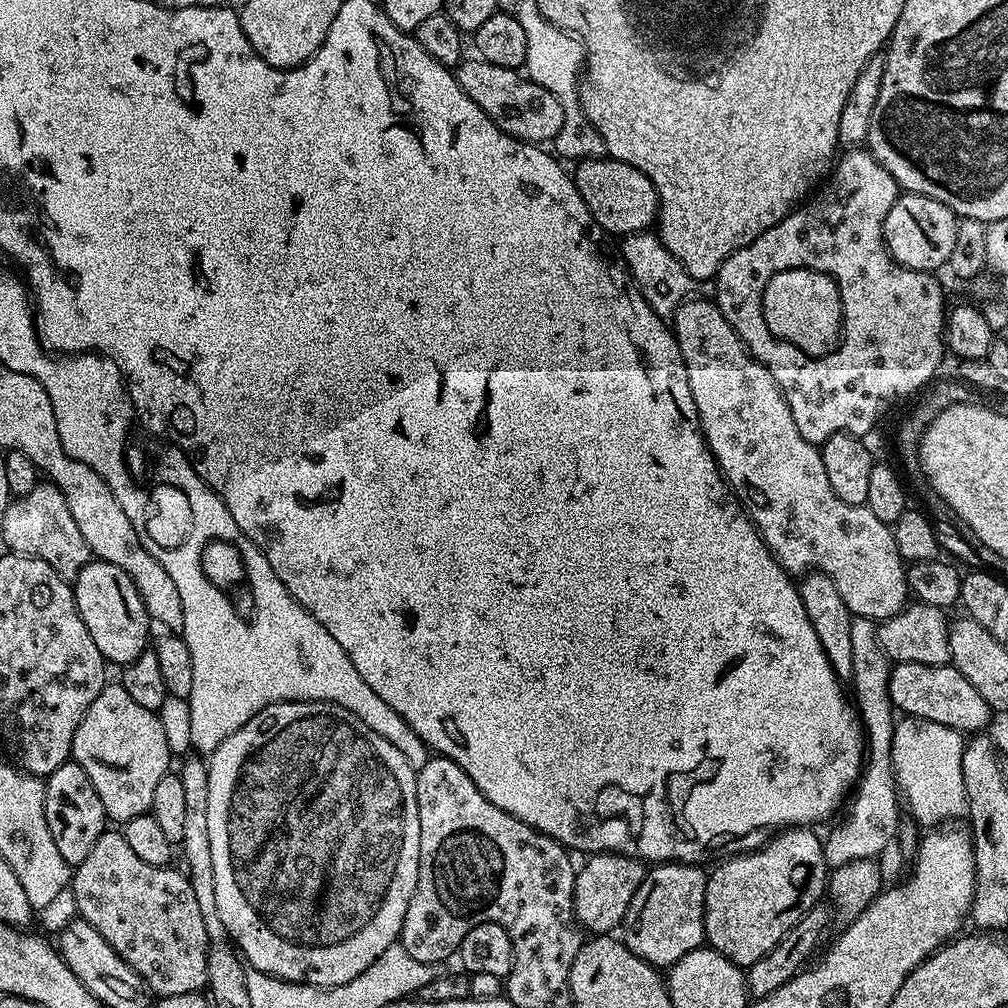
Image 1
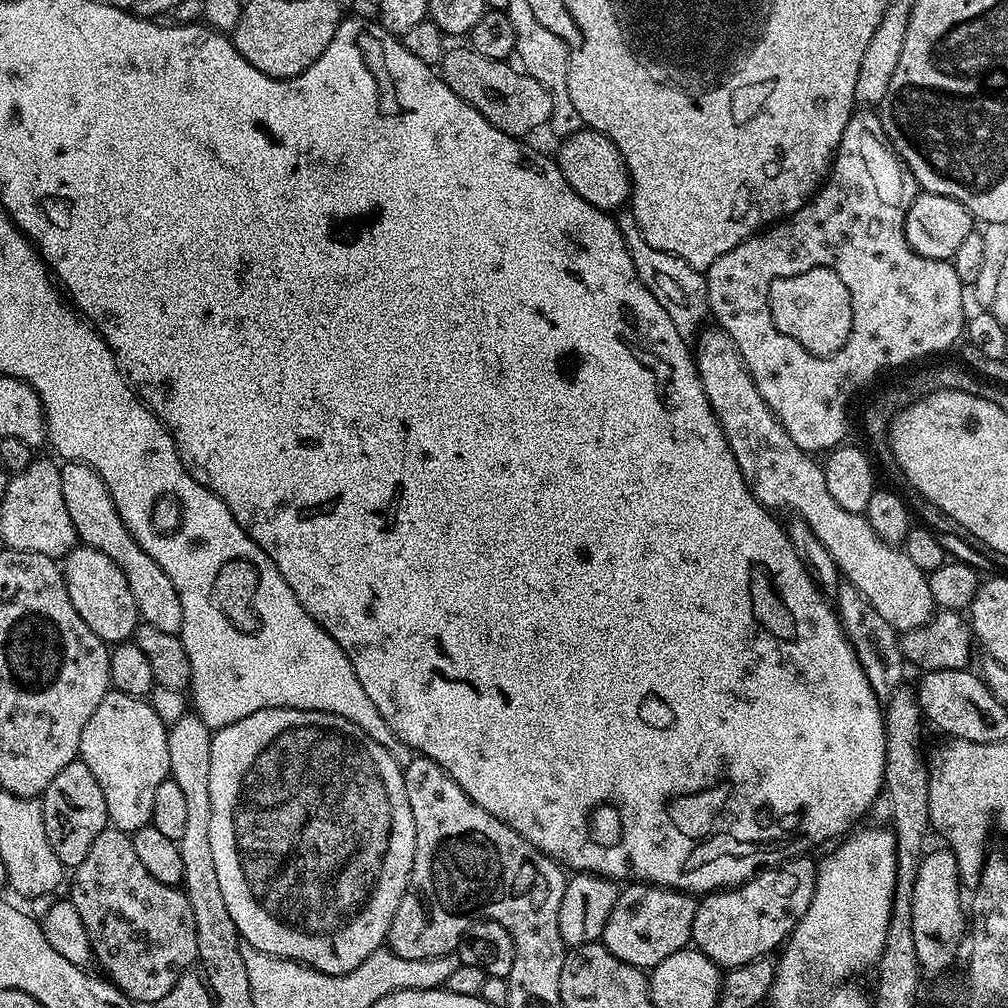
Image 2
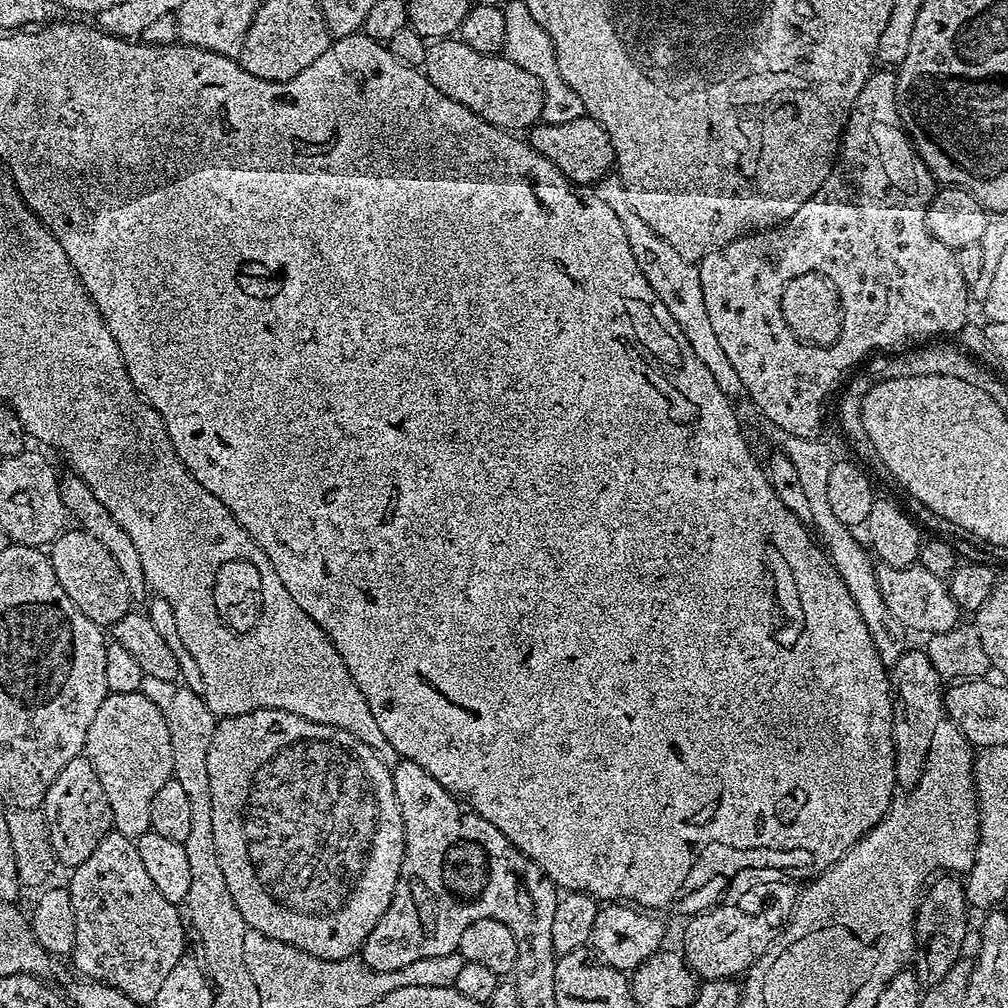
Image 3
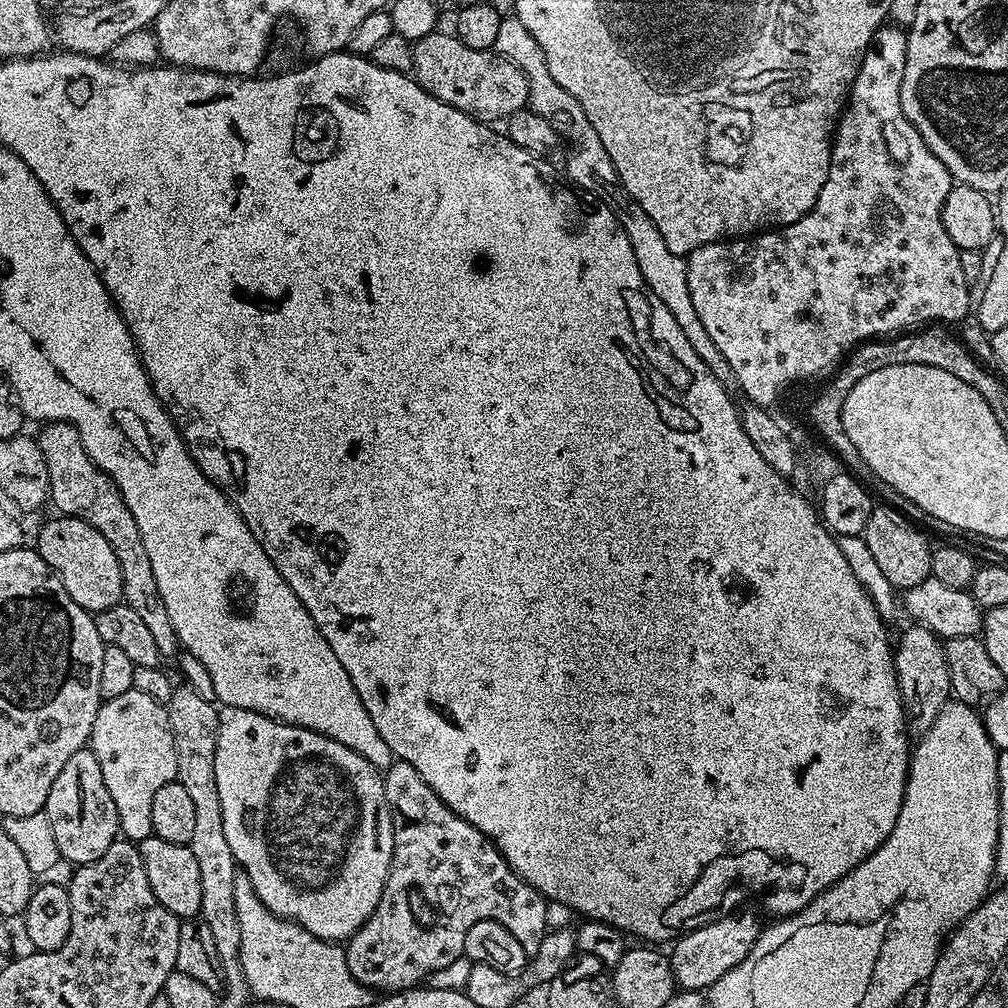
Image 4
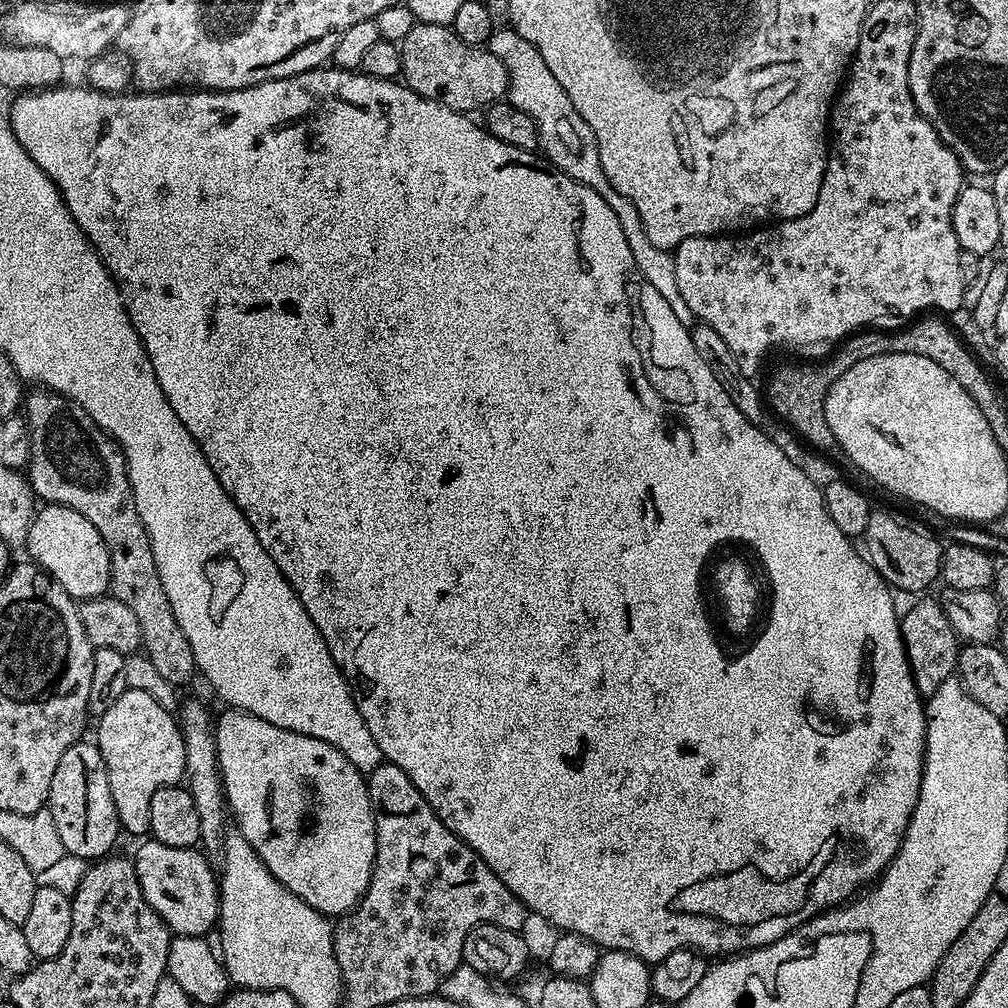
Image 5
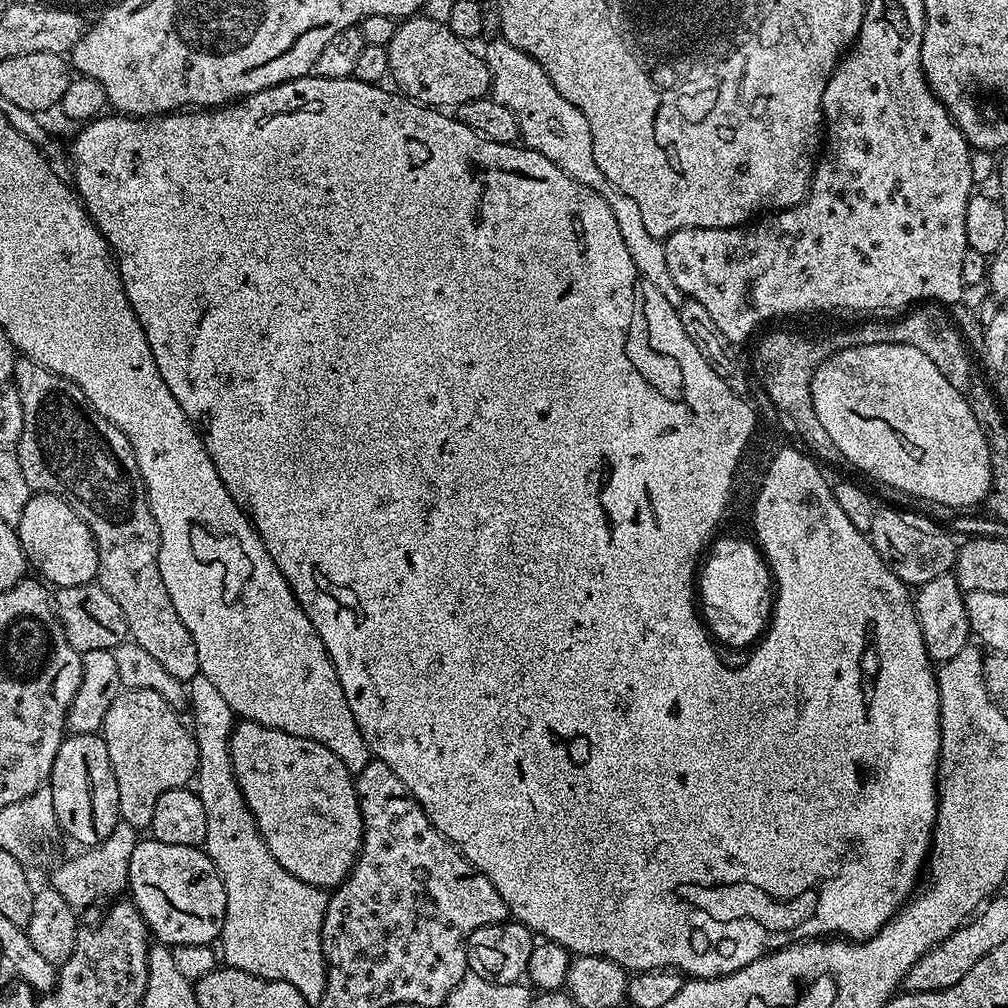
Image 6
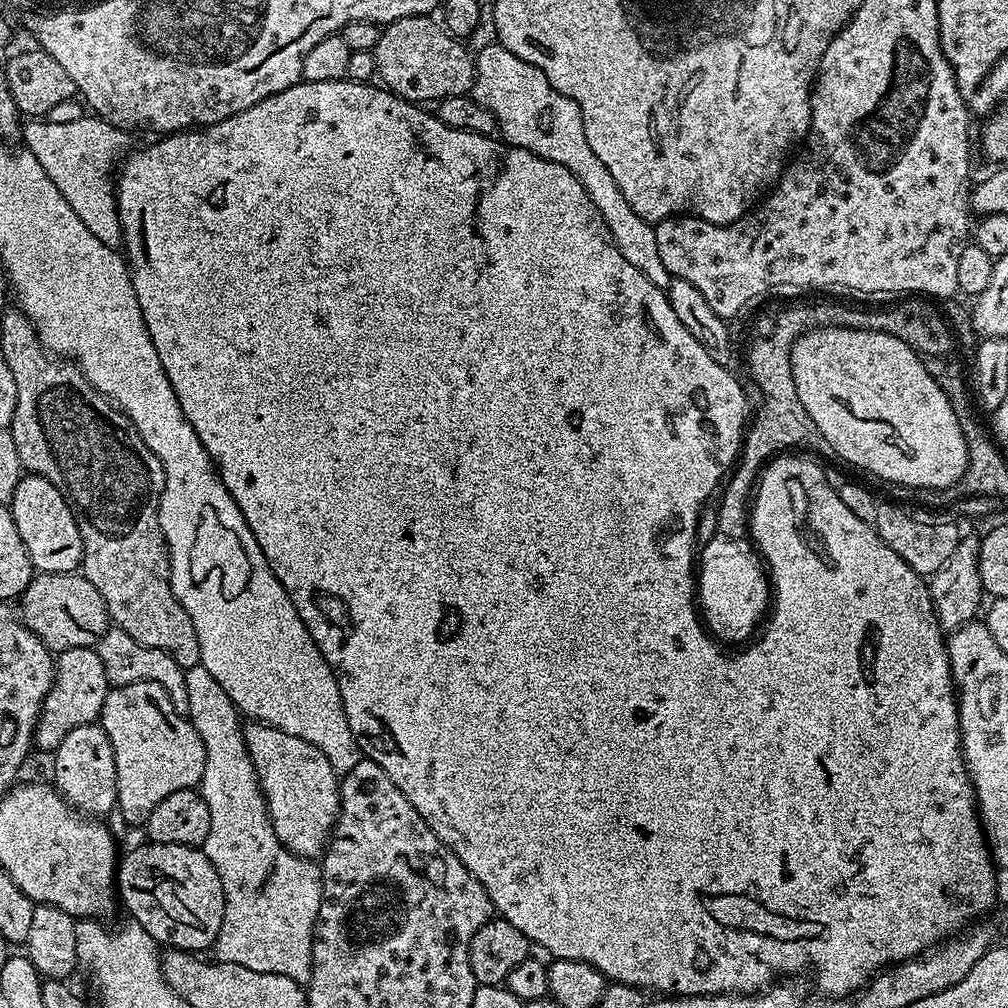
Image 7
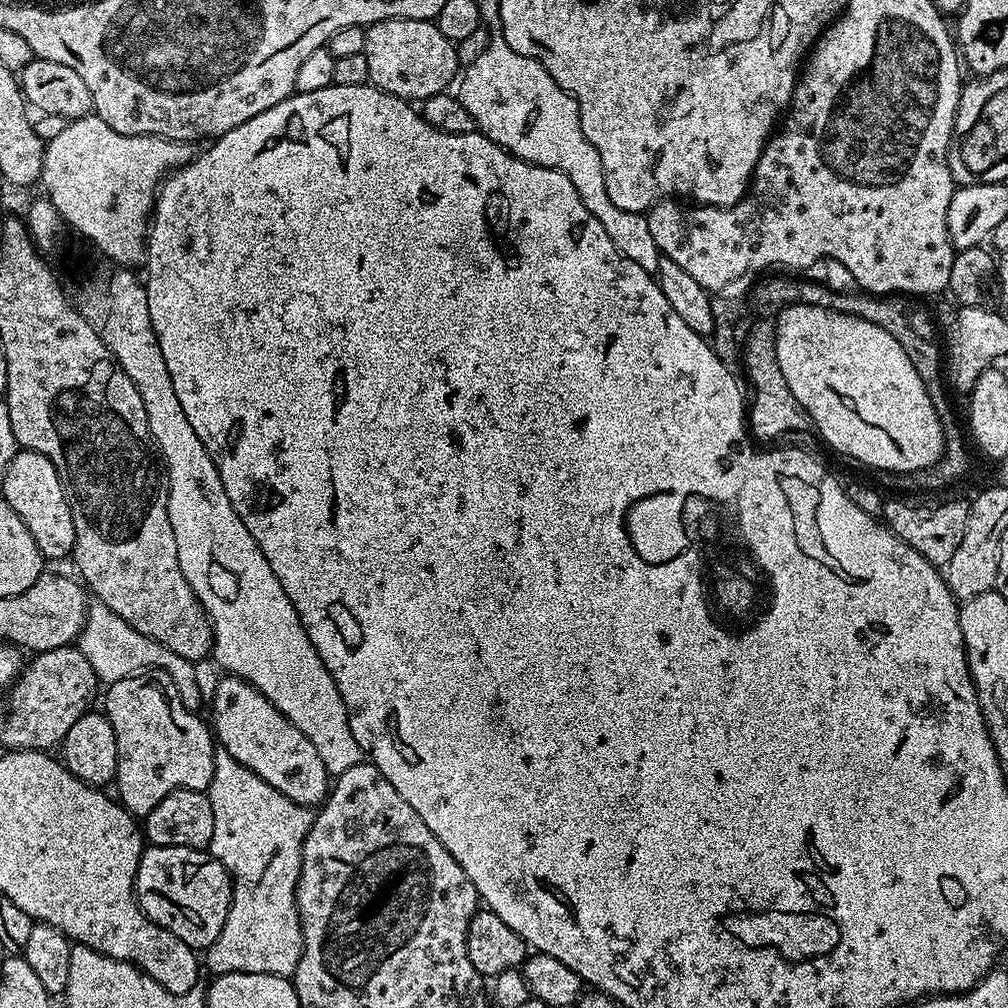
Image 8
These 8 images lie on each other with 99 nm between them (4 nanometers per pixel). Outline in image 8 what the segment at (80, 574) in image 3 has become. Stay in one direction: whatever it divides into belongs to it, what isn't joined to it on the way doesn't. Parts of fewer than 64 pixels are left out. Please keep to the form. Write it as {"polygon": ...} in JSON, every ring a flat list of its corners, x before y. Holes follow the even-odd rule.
{"polygon":[[27,450,17,451,16,457,6,466,6,478,2,481,2,498,22,518,26,530,30,530,30,538,38,546,40,555,45,561,60,560,71,557,74,546,74,518,70,514,70,506,66,502,66,494,62,482,58,478,58,470,50,458,40,452]]}

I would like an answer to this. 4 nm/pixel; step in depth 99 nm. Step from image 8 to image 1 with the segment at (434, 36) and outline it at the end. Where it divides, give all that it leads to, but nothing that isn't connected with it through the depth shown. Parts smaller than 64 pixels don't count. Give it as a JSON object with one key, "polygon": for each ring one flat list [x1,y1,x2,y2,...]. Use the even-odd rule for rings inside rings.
{"polygon":[[465,58,460,61,455,73,458,86,462,86,464,93,474,98,481,110,506,134,527,140,529,144,543,145,544,140,555,141,562,130,564,111,558,98,517,69,494,66,479,58]]}

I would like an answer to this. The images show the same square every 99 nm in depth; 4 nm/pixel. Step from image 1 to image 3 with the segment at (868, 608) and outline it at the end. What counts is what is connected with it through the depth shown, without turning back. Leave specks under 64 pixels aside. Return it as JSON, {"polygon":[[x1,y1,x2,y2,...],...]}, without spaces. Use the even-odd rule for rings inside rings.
{"polygon":[[920,563,911,564,909,568,886,568,883,566,876,568,878,589,882,592,882,599,894,618,907,629,909,633,924,632,931,634,933,632,945,632,951,628,957,627,961,623,962,613,960,607,954,602,954,598,948,593,948,585,945,581,934,578,927,570,922,570]]}

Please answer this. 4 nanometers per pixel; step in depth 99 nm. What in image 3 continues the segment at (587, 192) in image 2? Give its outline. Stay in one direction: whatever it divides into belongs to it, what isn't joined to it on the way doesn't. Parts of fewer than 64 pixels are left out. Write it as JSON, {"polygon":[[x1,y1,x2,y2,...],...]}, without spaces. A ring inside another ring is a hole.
{"polygon":[[587,114,574,118,574,122,558,122,546,124,537,122,527,129,528,145,542,158,546,158,567,179,577,186,592,186,595,180,603,178,607,172,613,171,616,155,610,142,610,134,594,118]]}

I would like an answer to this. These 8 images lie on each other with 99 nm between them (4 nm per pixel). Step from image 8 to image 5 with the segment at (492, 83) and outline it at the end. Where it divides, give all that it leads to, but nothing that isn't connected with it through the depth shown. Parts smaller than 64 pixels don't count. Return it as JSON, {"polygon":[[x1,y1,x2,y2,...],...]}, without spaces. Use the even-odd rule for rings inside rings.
{"polygon":[[511,26,493,31,486,47,490,54,494,54,494,58,498,58,498,62,502,62,502,66,506,66,507,103,518,106,522,114,530,114,530,118,534,118,534,126,538,126,539,151,543,159,559,172,590,186,590,190,606,198,610,210,614,210,614,214,618,214,618,222,622,222,622,234,626,234,630,254,634,254,634,262,644,275,644,280,654,286,654,290,658,290,662,298,666,298,670,310,674,310,674,315,678,317,678,322,691,325,694,320,692,311,690,306,686,306,682,294,678,294,678,282,674,279,673,253,658,250,658,246,654,246,654,242,646,238,646,226,642,226,642,218,638,218,634,202,622,198,618,190,610,186,602,170,602,158,598,158,598,142,594,138,594,130,590,130,582,114,574,110,574,102,570,102,566,90,562,90,558,83,558,78,554,78,550,66,546,66,546,61,542,59,542,54,538,54,538,50,534,50,534,46,530,46,530,42,526,42,526,38,522,38,522,34,518,34]]}

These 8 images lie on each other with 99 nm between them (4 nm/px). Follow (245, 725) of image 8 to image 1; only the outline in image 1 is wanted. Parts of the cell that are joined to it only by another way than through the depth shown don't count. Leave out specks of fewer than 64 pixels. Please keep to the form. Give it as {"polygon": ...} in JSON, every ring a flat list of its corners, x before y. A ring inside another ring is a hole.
{"polygon":[[287,700,284,704,266,706,258,714,254,714,254,718,250,718,250,722,246,722,246,726,234,730,234,734,230,734,230,738,226,738,226,742,222,742,222,746,218,746,210,753,207,766,208,789,210,790,208,799,210,859,214,861,214,902,218,906,218,918,222,918,222,926,228,932,228,939,238,949,239,955,246,961,247,967,257,968,280,980,288,980,292,984,312,984,315,988,329,989,334,986,342,986,346,982,350,982,350,978,358,978,358,974,362,974,362,970,366,970,370,966,370,962,374,962,378,958,378,954,382,954,382,950,386,950,386,946,399,941,402,922,406,918,406,906,418,886,420,827,418,826,418,798,416,797,417,769,412,768,410,762,406,762,406,758,402,754,402,750,398,750,398,746,390,746,390,742,386,742,386,738,381,738,379,734,374,734,374,730,370,730,370,726,366,726,366,722,358,722,358,718,354,714,350,714,350,710,342,710,342,706,334,706,321,700]]}

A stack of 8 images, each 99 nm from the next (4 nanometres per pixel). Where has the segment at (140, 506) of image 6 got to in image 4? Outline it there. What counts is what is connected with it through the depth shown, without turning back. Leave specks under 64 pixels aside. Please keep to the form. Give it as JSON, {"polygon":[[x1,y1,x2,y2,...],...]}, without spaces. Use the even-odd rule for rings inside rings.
{"polygon":[[53,420,41,428,44,429,38,435,38,443,42,458,46,458,51,507,56,507,57,513,85,520,98,530,98,534,102,534,102,538,106,538,106,542,110,542,114,558,118,558,118,566,122,570,123,603,129,604,142,617,142,623,154,637,161,657,175,657,181,651,180,639,170,622,170,614,166,614,166,602,162,602,158,594,158,582,154,582,154,569,150,567,138,522,134,522,134,514,130,514,130,506,126,506,120,488,93,462,90,454,86,454,82,438,73,424,67,420]]}

